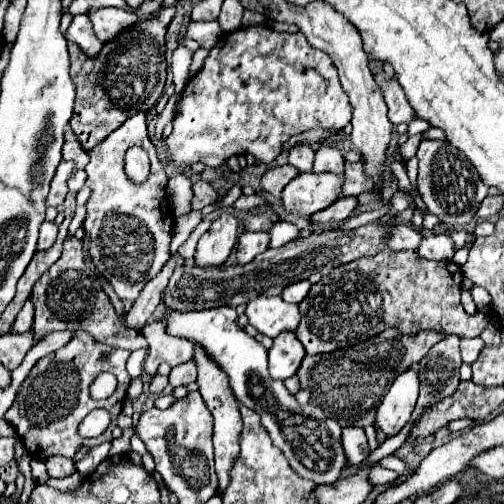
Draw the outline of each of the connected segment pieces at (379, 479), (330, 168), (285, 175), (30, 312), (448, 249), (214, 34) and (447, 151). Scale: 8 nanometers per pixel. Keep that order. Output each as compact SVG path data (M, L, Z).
M372 464L368 478L370 478L372 484L392 484L392 482L398 478L398 474L392 472L392 470L386 470L386 468L380 466L380 464Z
M322 146L316 150L314 160L314 172L332 172L342 174L344 172L344 156L336 146Z
M286 164L286 166L280 166L280 168L270 168L270 170L264 172L260 184L262 184L262 188L264 188L268 194L280 198L282 188L284 188L296 174L298 174L298 172L292 170L292 166L288 166L288 164Z
M28 300L24 304L24 308L20 310L20 314L16 316L16 322L12 324L12 330L10 334L22 334L22 332L28 332L32 328L32 318L34 318L34 306L32 302Z
M430 234L422 244L420 244L420 254L428 260L452 260L454 256L454 240L450 234Z
M212 20L212 22L190 22L186 36L196 40L200 44L200 48L210 50L222 38L222 28L216 20Z
M422 140L416 152L418 164L418 190L422 194L422 200L430 214L436 214L446 224L464 226L468 224L480 202L488 196L488 186L482 182L480 174L476 174L476 168L460 150L456 150L450 142L442 140Z

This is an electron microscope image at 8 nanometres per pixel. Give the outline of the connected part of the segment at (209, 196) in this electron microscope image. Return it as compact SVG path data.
M196 180L192 190L194 190L194 196L192 196L192 202L190 202L192 210L202 210L204 206L212 204L218 198L216 190L208 182L204 182L204 180Z

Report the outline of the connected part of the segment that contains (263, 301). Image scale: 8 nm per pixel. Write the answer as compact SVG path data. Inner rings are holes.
M260 296L246 304L246 316L250 324L270 338L276 338L284 330L296 330L300 312L296 304L284 302L280 296Z

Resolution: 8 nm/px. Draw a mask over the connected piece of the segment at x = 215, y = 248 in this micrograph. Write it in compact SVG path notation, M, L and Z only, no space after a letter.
M224 210L210 226L210 230L200 238L196 246L196 264L198 266L220 266L230 256L238 240L238 218L234 212Z

